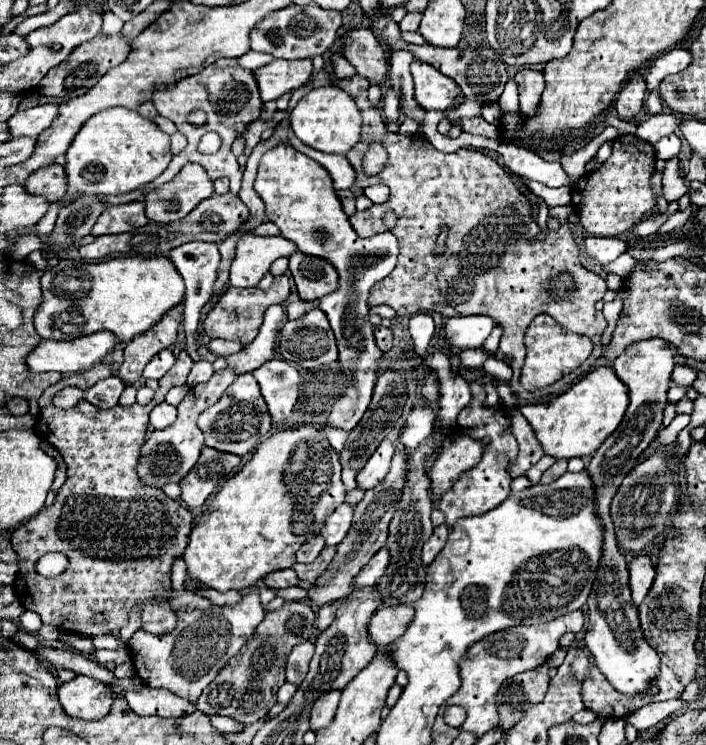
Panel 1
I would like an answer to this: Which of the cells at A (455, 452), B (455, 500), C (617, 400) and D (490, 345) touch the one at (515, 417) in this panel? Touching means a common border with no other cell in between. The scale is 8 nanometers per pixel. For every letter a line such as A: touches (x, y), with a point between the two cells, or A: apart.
A: apart
B: touches (516, 440)
C: touches (532, 428)
D: apart

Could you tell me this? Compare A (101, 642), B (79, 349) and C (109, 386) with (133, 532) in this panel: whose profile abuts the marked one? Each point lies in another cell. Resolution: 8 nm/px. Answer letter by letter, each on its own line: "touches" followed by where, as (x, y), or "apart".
A: touches (101, 634)
B: touches (85, 370)
C: touches (97, 406)

